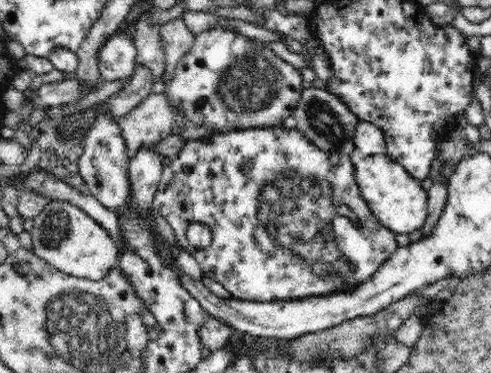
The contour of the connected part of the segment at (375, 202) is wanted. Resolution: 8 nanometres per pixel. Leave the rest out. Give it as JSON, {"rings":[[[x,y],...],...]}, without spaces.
{"rings":[[[355,149],[349,156],[354,164],[360,195],[384,228],[395,234],[409,234],[425,225],[428,215],[428,194],[421,180],[412,177],[404,166],[394,161],[388,154],[366,156]]]}

